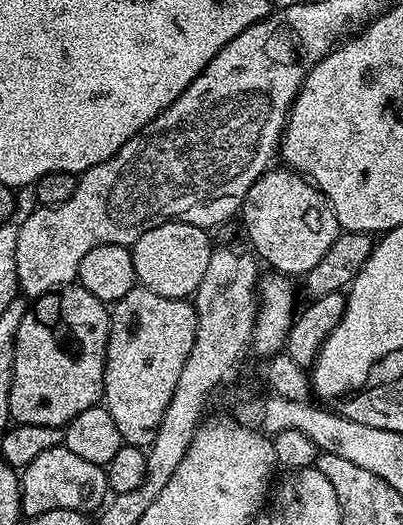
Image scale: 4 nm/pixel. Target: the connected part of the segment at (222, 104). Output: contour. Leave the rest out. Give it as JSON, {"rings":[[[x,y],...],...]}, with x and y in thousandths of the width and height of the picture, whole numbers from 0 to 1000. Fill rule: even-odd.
{"rings":[[[655,38],[630,42],[618,53],[608,53],[608,61],[598,61],[586,72],[568,76],[568,84],[558,84],[558,91],[548,91],[548,99],[538,99],[538,107],[529,107],[524,120],[486,145],[479,160],[469,160],[469,168],[459,168],[459,175],[449,175],[449,183],[439,183],[439,190],[429,190],[429,198],[419,198],[419,206],[402,210],[357,248],[342,248],[325,261],[323,270],[310,272],[278,301],[194,333],[181,373],[171,373],[171,381],[161,381],[161,389],[89,390],[87,402],[57,425],[45,425],[42,533],[47,535],[47,552],[69,570],[84,571],[127,558],[132,552],[179,543],[194,531],[196,505],[211,480],[223,480],[228,472],[241,472],[251,465],[323,470],[352,446],[370,442],[375,430],[397,430],[412,423],[457,423],[481,430],[526,434],[524,430],[543,430],[551,423],[568,421],[581,408],[586,413],[603,398],[603,375],[618,366],[623,352],[675,314],[672,299],[685,299],[712,236],[712,219],[720,217],[732,185],[742,179],[744,168],[752,166],[757,147],[752,118],[769,110],[767,95],[752,95],[752,88],[744,88],[742,65],[732,63],[732,50],[722,50],[717,40],[685,40],[682,44],[682,38]]]}

